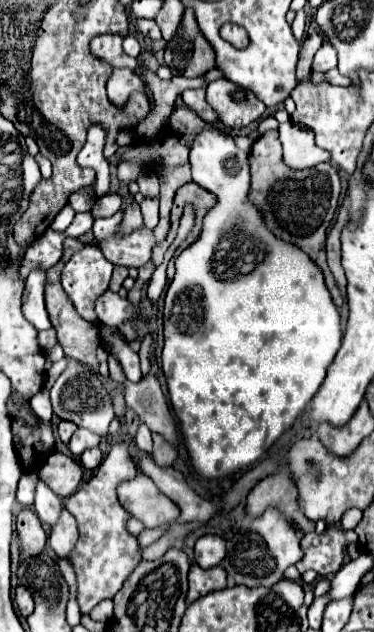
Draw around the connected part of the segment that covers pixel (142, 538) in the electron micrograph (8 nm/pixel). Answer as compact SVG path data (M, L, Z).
M156 528L156 530L142 530L140 534L138 534L138 544L140 546L148 546L148 544L152 544L154 540L158 540L162 534L164 534L164 530L168 530L168 528Z

